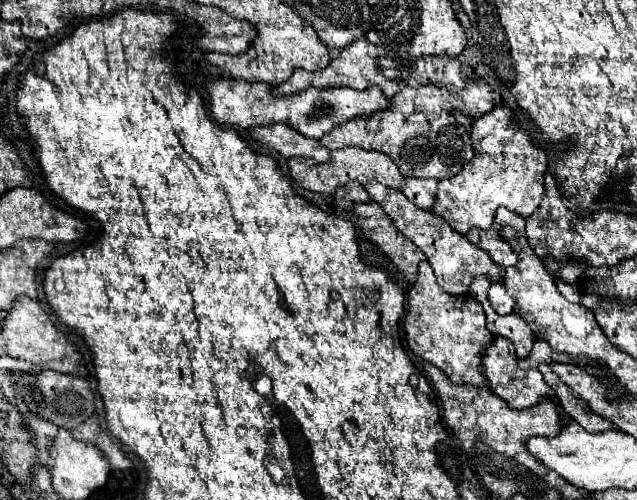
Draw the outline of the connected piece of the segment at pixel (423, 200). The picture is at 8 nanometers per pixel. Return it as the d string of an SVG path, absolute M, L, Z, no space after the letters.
M405 177L403 179L403 187L401 193L413 201L419 209L431 209L431 205L435 203L435 195L437 195L437 181L433 179L415 179L415 177Z

